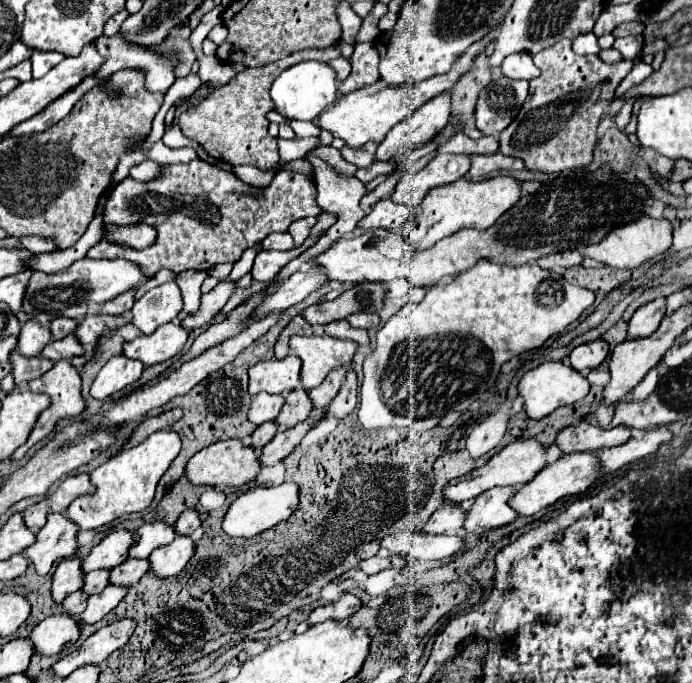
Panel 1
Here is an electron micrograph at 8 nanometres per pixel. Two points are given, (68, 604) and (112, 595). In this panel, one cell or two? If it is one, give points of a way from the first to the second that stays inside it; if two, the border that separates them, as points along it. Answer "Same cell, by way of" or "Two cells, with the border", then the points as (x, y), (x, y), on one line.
Two cells, with the border (78, 620), (79, 617), (82, 615), (82, 612), (84, 612), (84, 610), (87, 608), (87, 599), (89, 597)

